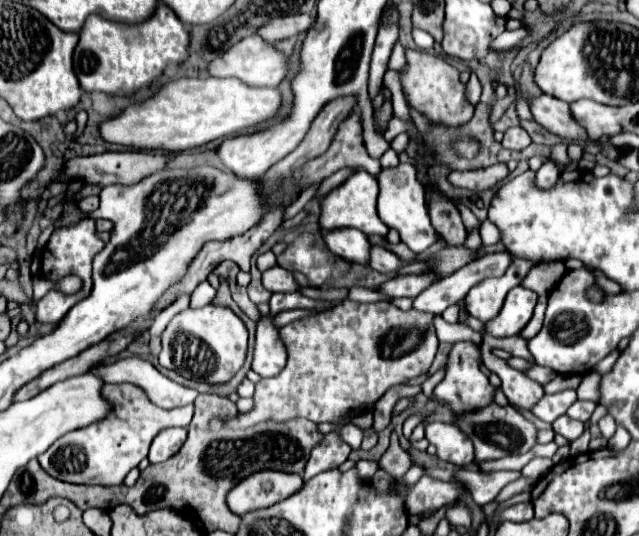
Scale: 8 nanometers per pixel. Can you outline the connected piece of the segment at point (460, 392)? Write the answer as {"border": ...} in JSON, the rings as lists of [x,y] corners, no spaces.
{"border":[[[454,342],[448,354],[448,370],[444,380],[434,388],[434,398],[448,400],[452,408],[464,412],[464,408],[476,408],[492,402],[494,386],[488,382],[488,376],[482,372],[482,354],[480,346],[474,342]]]}

